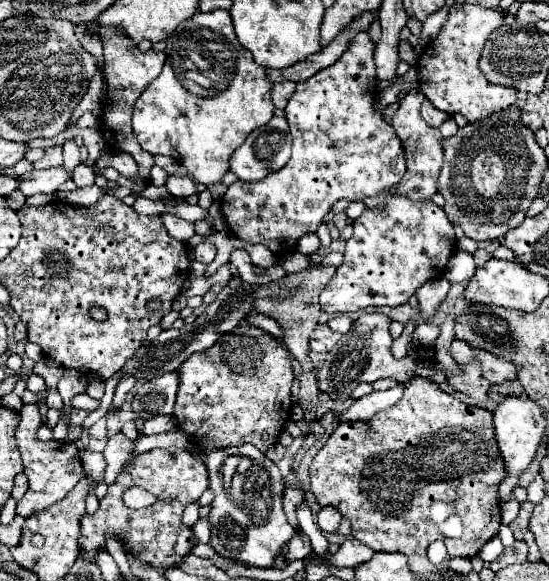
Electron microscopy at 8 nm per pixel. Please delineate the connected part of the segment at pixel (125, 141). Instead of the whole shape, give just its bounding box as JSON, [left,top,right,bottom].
[95,30,165,198]

